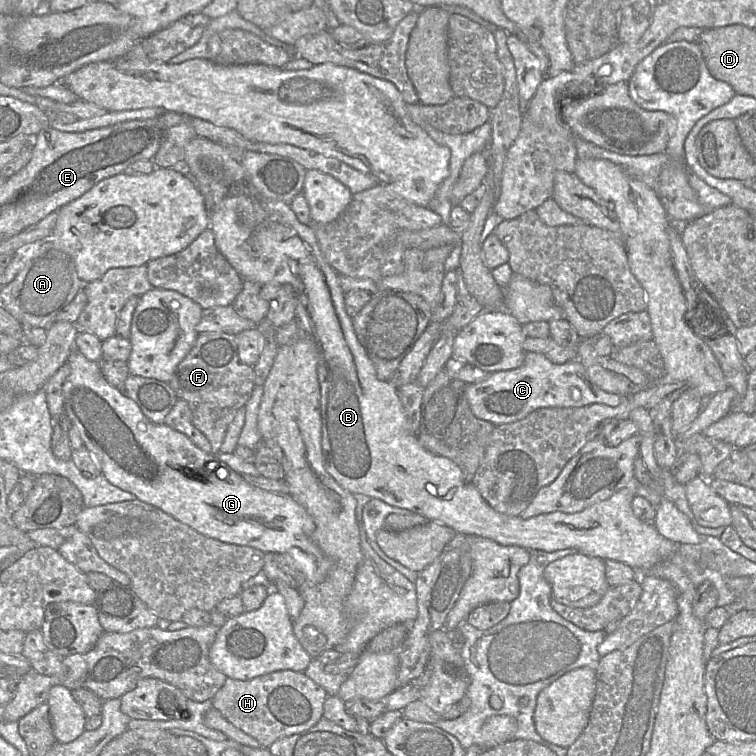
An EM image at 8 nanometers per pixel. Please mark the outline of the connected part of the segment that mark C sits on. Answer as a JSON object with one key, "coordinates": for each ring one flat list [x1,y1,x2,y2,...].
{"coordinates":[[526,352,523,364,516,369,493,372,479,382,467,384,465,394,472,413,477,418,488,421,495,426,521,420,540,408,576,408,591,404,605,404,616,407,623,401,623,397,606,392,591,382,585,367,578,359,563,364,555,364,543,354,537,352]]}

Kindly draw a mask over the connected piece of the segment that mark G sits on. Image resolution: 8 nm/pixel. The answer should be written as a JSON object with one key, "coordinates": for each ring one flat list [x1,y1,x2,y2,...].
{"coordinates":[[74,349,68,358,70,374,63,384,64,413,83,440,84,447,98,463,101,474,114,486,133,494,188,525,198,533,221,542,250,546,266,553,286,553,307,584,322,583,333,568,332,560,312,540,315,523,306,509,293,497,276,494,247,483,241,474,217,460,215,454,198,448,183,433,166,424,155,424,141,411,135,401,124,396,107,382,101,363,87,359]]}

